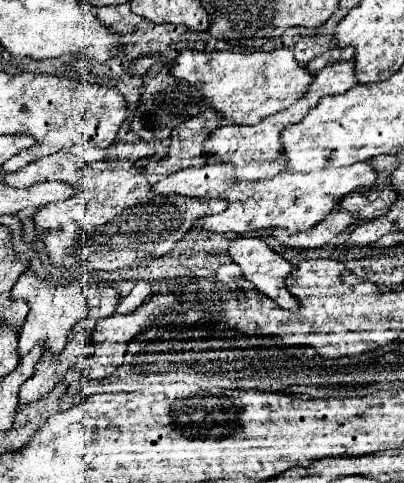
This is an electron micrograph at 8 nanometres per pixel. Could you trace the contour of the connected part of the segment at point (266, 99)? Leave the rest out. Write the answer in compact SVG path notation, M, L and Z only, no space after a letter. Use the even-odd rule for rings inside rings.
M288 47L274 51L258 53L200 53L200 51L180 51L174 59L172 75L176 79L186 79L194 85L200 85L202 95L220 111L226 123L236 125L254 125L260 119L290 107L304 91L308 91L314 75L294 59L294 53Z

